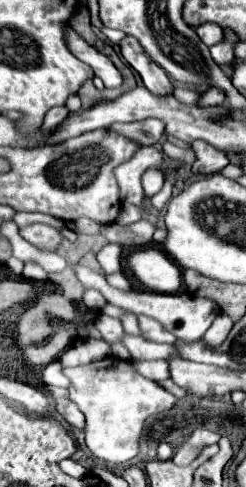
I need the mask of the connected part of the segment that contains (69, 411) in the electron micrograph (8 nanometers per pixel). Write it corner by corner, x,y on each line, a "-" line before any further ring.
58,398
56,400
56,412
62,414
62,418
72,426
72,428
78,428
78,430
84,430
84,414
76,408
74,402
70,402
68,398

